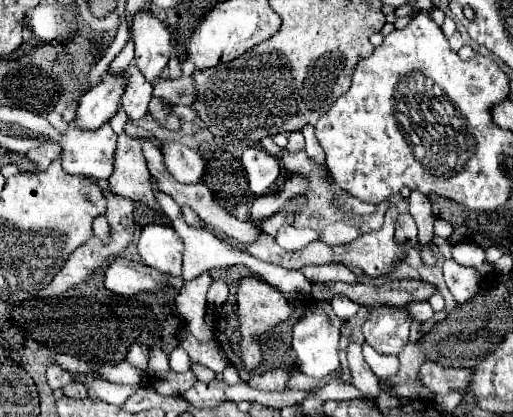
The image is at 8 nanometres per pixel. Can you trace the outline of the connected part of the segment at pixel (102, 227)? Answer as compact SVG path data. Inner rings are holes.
M98 216L98 218L94 220L94 234L96 234L100 240L108 242L108 232L110 232L110 226L108 226L106 218L104 218L104 216Z

